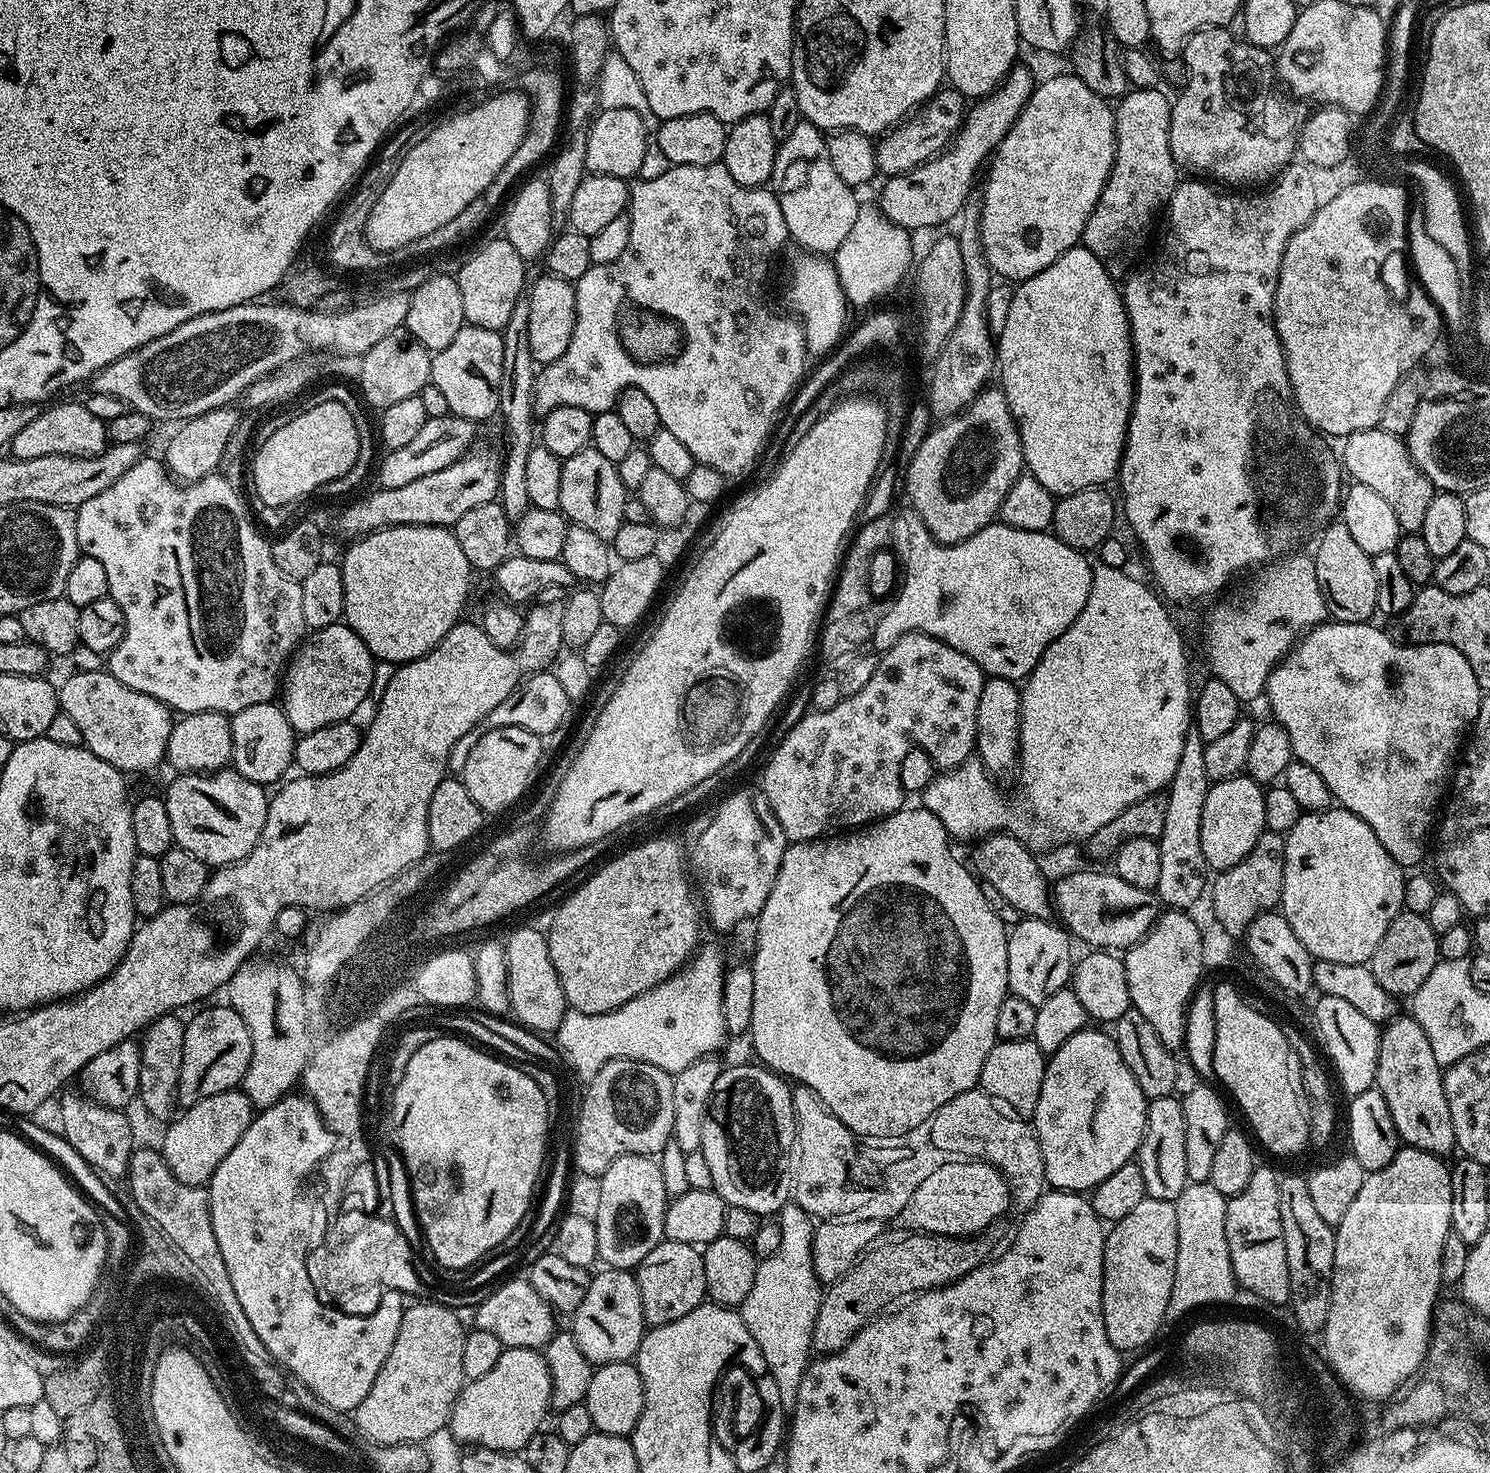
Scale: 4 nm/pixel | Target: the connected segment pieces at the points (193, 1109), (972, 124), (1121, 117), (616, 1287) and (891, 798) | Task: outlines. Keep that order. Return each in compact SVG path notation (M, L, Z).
M233 1090L202 1098L202 1102L184 1108L181 1113L167 1125L169 1128L164 1132L163 1158L183 1184L207 1185L222 1158L238 1146L242 1134L246 1134L251 1126L254 1119L252 1103L243 1090Z
M1021 66L1013 67L1006 79L990 95L977 99L976 104L967 109L964 124L956 134L956 139L940 155L927 160L922 166L910 170L904 176L889 176L883 181L878 207L890 222L900 228L936 228L947 220L955 221L962 206L973 195L972 183L976 175L981 175L986 161L995 153L1032 96L1034 79Z
M1159 87L1131 89L1119 99L1119 106L1115 107L1113 113L1116 134L1115 160L1106 186L1103 187L1095 210L1092 211L1081 236L1081 245L1105 262L1118 256L1126 256L1143 244L1154 214L1167 205L1173 190L1180 182L1180 170L1169 146L1173 103L1161 90Z
M605 1267L588 1281L586 1298L571 1313L570 1331L574 1342L578 1342L578 1350L586 1354L586 1358L594 1366L602 1364L622 1364L631 1361L642 1342L646 1325L642 1294L638 1290L635 1275L627 1268Z
M905 632L902 638L898 638L894 642L894 646L890 646L882 653L877 662L877 669L870 677L870 682L867 682L858 694L840 699L838 706L830 706L830 710L822 710L821 712L808 710L808 713L781 738L780 745L773 750L772 757L769 758L768 765L764 768L762 794L770 802L770 806L778 818L782 830L788 835L789 841L819 840L833 830L856 830L861 826L871 825L884 816L900 811L901 808L905 807L906 793L900 785L898 770L902 766L902 758L906 758L906 754L912 748L920 748L926 754L930 754L930 758L936 763L937 769L947 770L961 767L967 761L964 759L968 755L970 757L973 755L976 746L978 698L982 695L982 686L985 679L986 673L969 656L954 650L954 646L950 646L933 636L928 636L924 632Z

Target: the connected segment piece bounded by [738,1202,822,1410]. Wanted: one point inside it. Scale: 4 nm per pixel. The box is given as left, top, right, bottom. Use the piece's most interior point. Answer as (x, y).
(780, 1311)

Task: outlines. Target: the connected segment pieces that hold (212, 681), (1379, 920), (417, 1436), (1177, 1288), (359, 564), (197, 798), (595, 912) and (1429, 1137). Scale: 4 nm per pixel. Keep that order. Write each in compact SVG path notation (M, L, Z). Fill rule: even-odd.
M142 458L134 466L130 466L130 470L126 470L126 474L122 474L122 478L114 482L114 486L106 486L102 494L94 494L90 502L81 504L75 509L78 546L81 553L90 558L98 558L98 562L102 562L102 567L106 569L108 595L114 602L118 602L118 606L122 606L122 614L126 618L126 630L122 642L118 642L118 646L107 657L107 671L111 672L114 678L118 678L118 682L130 686L130 690L150 694L150 698L158 698L176 714L190 712L235 714L246 710L246 706L258 706L275 701L282 684L282 673L290 657L306 636L302 618L300 581L284 576L282 570L274 566L271 543L267 539L264 541L256 533L257 525L251 515L248 517L248 512L244 509L244 500L240 495L241 493L234 486L230 486L230 482L226 482L226 478L218 474L181 486L159 459Z
M1339 806L1325 812L1304 812L1284 836L1284 881L1279 907L1290 922L1290 930L1298 934L1298 942L1316 960L1368 964L1382 934L1404 908L1405 869L1390 858L1378 842L1374 830L1362 818Z
M442 1302L405 1307L398 1338L394 1338L394 1346L386 1362L382 1362L382 1370L378 1370L374 1386L370 1386L370 1394L366 1394L366 1398L362 1398L362 1402L354 1410L357 1430L366 1439L373 1440L373 1445L390 1447L395 1444L420 1444L427 1442L435 1432L448 1428L452 1408L466 1383L462 1374L462 1346L466 1328L460 1325L456 1316L459 1315Z
M1191 1181L1183 1188L1176 1201L1175 1214L1178 1223L1178 1258L1175 1259L1174 1286L1167 1302L1165 1319L1172 1322L1204 1306L1224 1306L1224 1298L1232 1294L1232 1281L1236 1279L1230 1262L1229 1242L1225 1232L1225 1206L1228 1198L1219 1193L1208 1181Z
M403 524L393 528L379 528L377 532L369 532L367 536L353 539L349 544L352 545L345 550L344 560L342 559L340 564L342 582L346 586L344 620L348 627L354 629L358 638L362 638L362 642L366 642L366 646L372 651L372 655L377 661L388 661L392 665L399 666L407 664L409 660L422 658L461 619L460 611L463 610L464 603L468 600L468 587L472 584L472 576L474 577L474 569L466 562L466 554L462 554L462 546L458 546L455 531L425 524Z
M221 770L219 772L210 772L207 774L180 774L175 777L176 781L168 788L168 793L163 793L162 799L166 806L167 812L170 814L170 826L174 829L175 847L182 850L190 850L190 854L194 854L194 858L202 858L202 862L211 866L213 869L223 868L226 864L237 864L239 860L244 860L250 854L250 850L254 850L254 846L258 842L258 838L262 834L262 826L266 826L266 814L268 813L268 801L270 799L265 785L250 782L250 778L243 776L241 772L235 770Z
M648 840L629 852L613 858L609 864L604 864L577 892L572 892L560 904L560 909L552 916L552 925L546 928L548 949L550 950L550 962L554 962L554 970L558 974L558 982L562 982L564 999L569 1009L584 1011L586 1014L602 1014L614 1011L632 998L636 998L643 992L648 992L660 983L666 983L676 972L688 963L694 953L701 947L700 943L700 920L702 924L702 904L694 891L694 884L688 881L689 869L686 867L686 856L680 849L676 840Z
M1397 1015L1383 1025L1374 1086L1382 1098L1386 1098L1386 1106L1390 1106L1390 1118L1394 1118L1396 1132L1407 1147L1441 1158L1447 1157L1447 1152L1456 1148L1454 1122L1450 1122L1442 1065L1438 1058L1434 1058L1434 1050L1430 1050L1430 1038L1426 1038L1426 1030L1422 1030L1422 1026L1418 1026L1411 1015Z

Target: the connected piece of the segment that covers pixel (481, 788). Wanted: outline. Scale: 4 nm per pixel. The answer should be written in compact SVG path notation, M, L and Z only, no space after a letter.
M514 726L505 728L488 728L478 738L478 746L470 750L470 758L466 758L466 766L462 779L466 790L470 790L470 798L478 802L485 814L500 812L511 806L515 800L524 796L524 791L532 784L536 771L540 768L541 737L530 730L522 730Z

